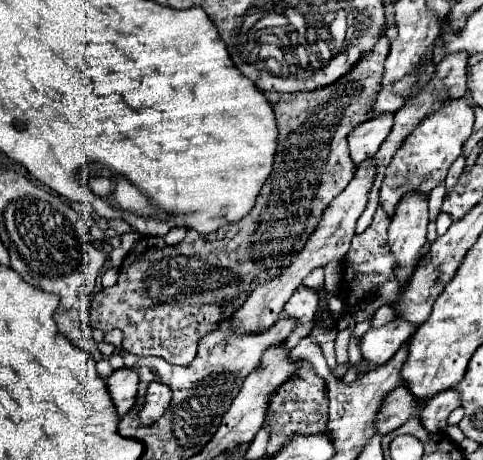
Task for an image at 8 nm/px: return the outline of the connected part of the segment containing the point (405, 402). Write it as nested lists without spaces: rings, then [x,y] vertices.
[[[400,385],[398,389],[394,389],[386,399],[384,405],[380,407],[378,413],[378,421],[376,427],[382,435],[386,435],[388,431],[398,429],[400,425],[404,425],[410,417],[420,415],[420,409],[426,405],[426,401],[420,401],[412,391],[408,391],[406,385]]]

